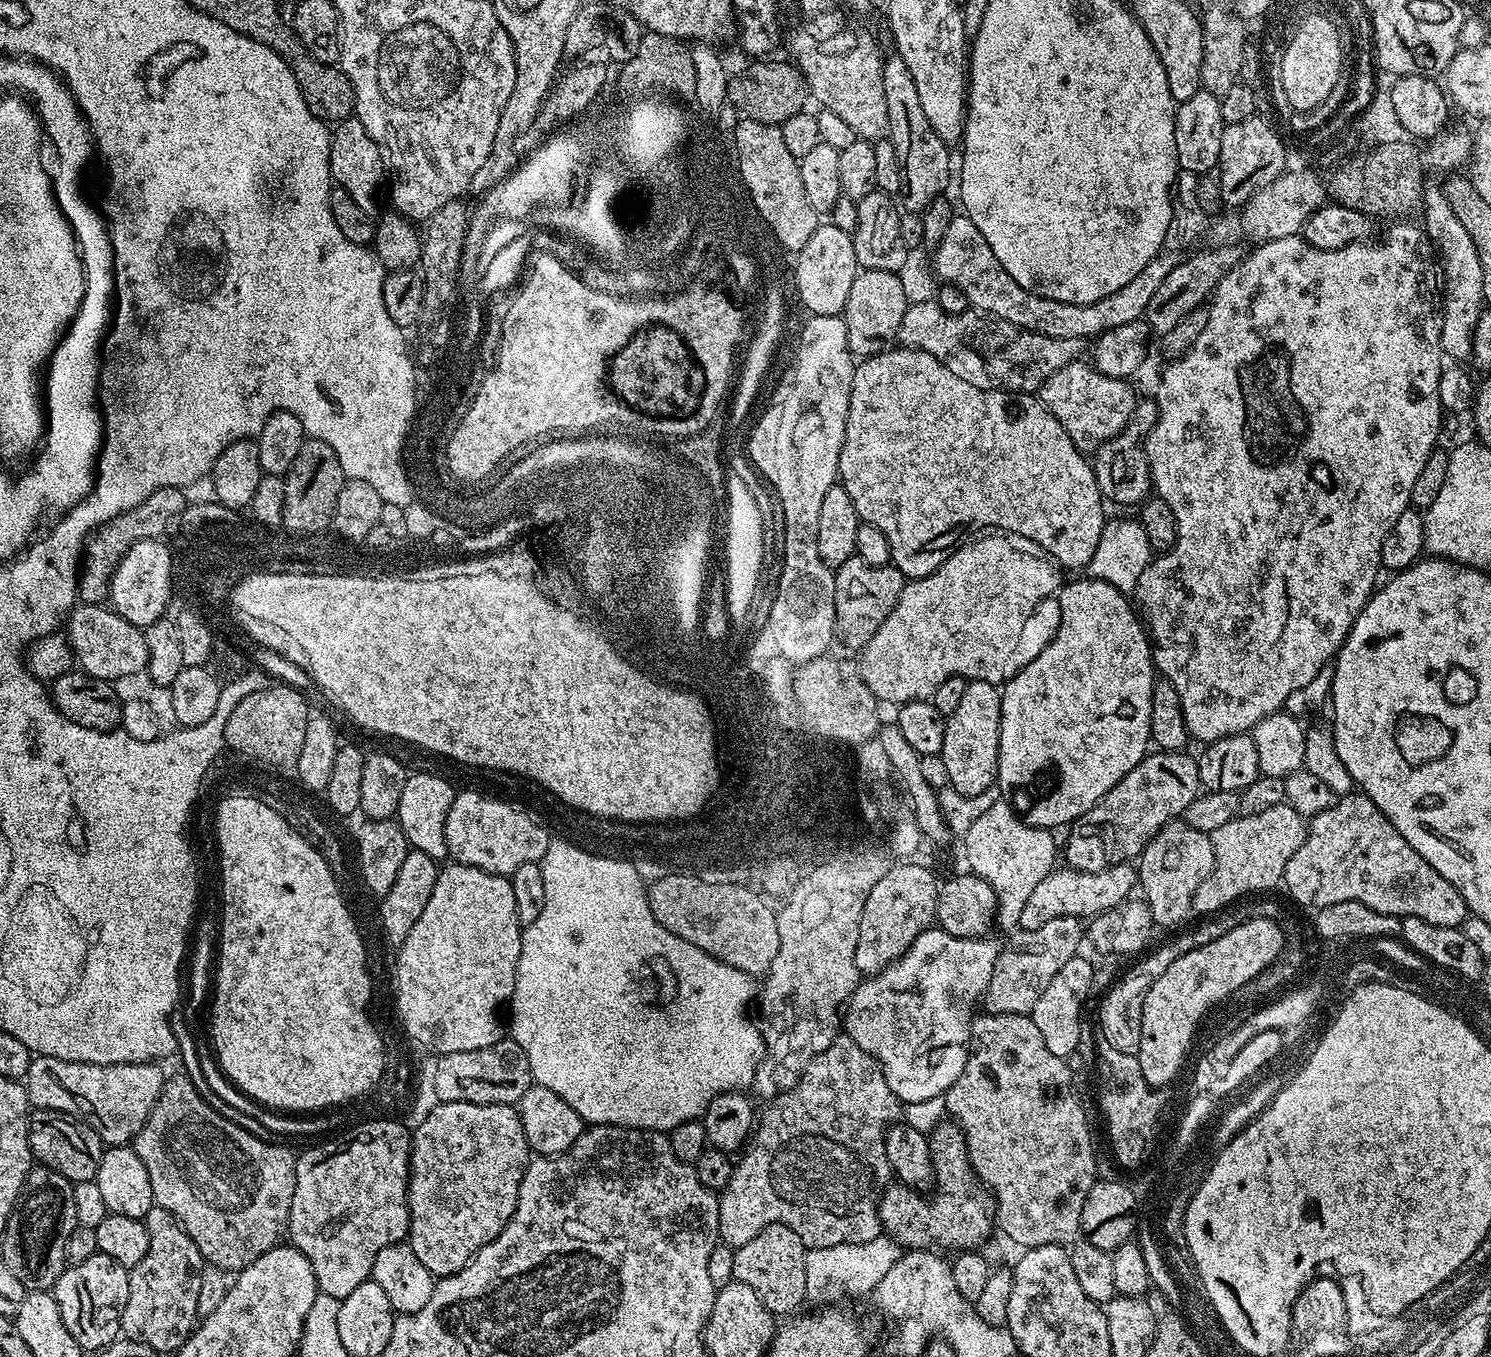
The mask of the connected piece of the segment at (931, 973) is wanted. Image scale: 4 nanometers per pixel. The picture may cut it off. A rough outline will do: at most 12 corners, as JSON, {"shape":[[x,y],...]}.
{"shape":[[939,926],[861,979],[846,1034],[904,1104],[964,1073],[1002,947]]}

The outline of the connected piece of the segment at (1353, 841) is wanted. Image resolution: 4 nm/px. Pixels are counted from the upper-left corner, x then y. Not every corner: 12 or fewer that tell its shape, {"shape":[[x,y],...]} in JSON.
{"shape":[[1359,790],[1307,821],[1282,884],[1309,910],[1459,928],[1462,894]]}

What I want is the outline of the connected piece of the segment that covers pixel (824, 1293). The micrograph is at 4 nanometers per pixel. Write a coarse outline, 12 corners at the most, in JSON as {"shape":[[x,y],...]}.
{"shape":[[881,1234],[807,1249],[806,1298],[869,1295],[902,1253]]}

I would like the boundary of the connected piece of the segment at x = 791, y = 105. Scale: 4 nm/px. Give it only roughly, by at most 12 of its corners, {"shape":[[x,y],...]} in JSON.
{"shape":[[753,61],[728,81],[727,103],[779,127],[810,93],[796,65]]}

